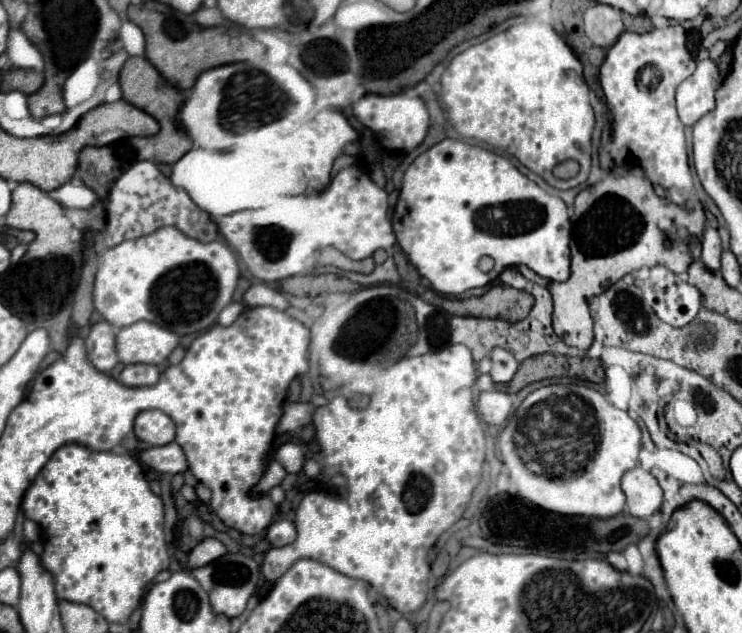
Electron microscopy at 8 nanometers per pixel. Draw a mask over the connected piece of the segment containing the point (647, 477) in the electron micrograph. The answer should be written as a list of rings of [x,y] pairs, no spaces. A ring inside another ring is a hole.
[[[635,467],[623,475],[621,485],[627,495],[625,511],[629,515],[649,517],[661,509],[663,489],[659,487],[657,479],[649,471]]]

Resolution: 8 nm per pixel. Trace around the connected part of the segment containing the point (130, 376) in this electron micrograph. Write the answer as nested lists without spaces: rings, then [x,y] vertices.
[[[127,365],[123,371],[121,371],[121,377],[119,381],[125,385],[125,387],[149,387],[149,385],[155,385],[159,381],[159,367],[155,365]]]

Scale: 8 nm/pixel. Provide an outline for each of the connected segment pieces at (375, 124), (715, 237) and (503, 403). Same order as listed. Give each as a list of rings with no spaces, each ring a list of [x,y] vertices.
[[[397,93],[397,95],[389,95],[389,97],[363,95],[353,105],[353,111],[355,111],[355,117],[359,123],[363,123],[375,135],[381,135],[377,139],[387,149],[413,151],[425,139],[427,129],[429,129],[429,113],[427,113],[425,103],[419,97],[409,97],[407,93]]]
[[[705,227],[703,241],[701,241],[701,261],[709,269],[719,269],[721,265],[721,239],[719,233],[713,227]]]
[[[483,391],[477,399],[477,411],[489,425],[503,425],[511,413],[511,397],[503,391]]]

